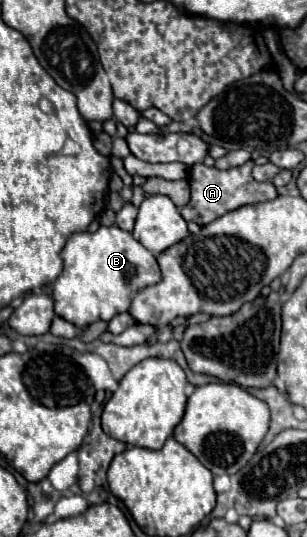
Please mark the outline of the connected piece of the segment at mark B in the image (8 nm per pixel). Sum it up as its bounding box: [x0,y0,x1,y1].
[52,227,160,327]

